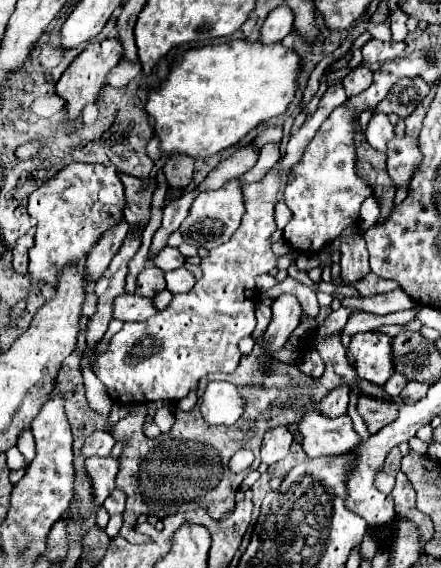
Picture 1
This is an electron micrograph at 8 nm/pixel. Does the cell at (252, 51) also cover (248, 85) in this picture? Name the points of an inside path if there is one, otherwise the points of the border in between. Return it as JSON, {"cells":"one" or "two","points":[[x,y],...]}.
{"cells":"one","points":[[252,68]]}

